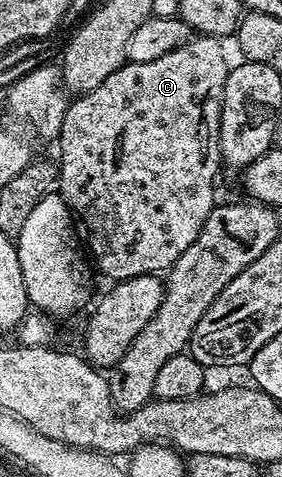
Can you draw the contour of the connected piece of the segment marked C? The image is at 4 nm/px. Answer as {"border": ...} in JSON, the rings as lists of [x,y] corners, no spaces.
{"border":[[[191,36],[189,41],[180,47],[160,55],[160,59],[152,59],[152,63],[127,63],[121,65],[100,87],[92,91],[75,96],[67,104],[62,129],[56,138],[58,153],[62,161],[57,162],[58,177],[57,192],[61,193],[64,203],[68,203],[71,213],[80,222],[81,232],[84,234],[84,245],[92,258],[92,265],[111,282],[127,281],[136,275],[165,274],[192,243],[196,243],[196,235],[200,235],[200,227],[204,227],[204,219],[208,219],[214,210],[214,180],[218,177],[218,168],[223,168],[222,152],[220,151],[220,115],[222,114],[222,96],[224,83],[228,72],[226,53],[222,50],[223,42],[216,37]]]}

